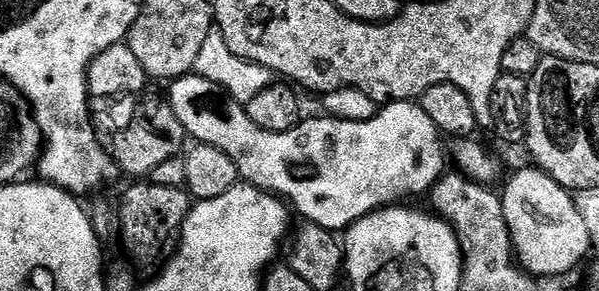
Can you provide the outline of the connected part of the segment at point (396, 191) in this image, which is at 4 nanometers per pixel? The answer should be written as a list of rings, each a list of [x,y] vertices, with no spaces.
[[[188,74],[179,77],[178,80],[170,81],[169,99],[173,106],[173,114],[177,114],[177,118],[181,118],[183,129],[186,130],[188,137],[192,141],[208,144],[209,146],[217,146],[217,150],[221,150],[225,154],[229,154],[229,158],[233,158],[233,166],[237,166],[240,181],[249,183],[255,188],[260,188],[263,192],[269,192],[272,196],[279,197],[280,200],[286,202],[294,211],[299,211],[303,215],[302,219],[309,224],[316,224],[327,229],[332,234],[342,233],[344,230],[356,224],[360,218],[367,216],[371,212],[376,212],[379,208],[398,205],[406,196],[419,196],[430,193],[431,188],[445,174],[443,168],[443,143],[444,137],[441,135],[439,128],[433,126],[433,121],[429,119],[429,114],[425,114],[425,110],[420,108],[415,102],[392,102],[386,106],[380,107],[376,111],[373,118],[368,120],[337,120],[334,118],[322,118],[323,120],[307,120],[304,119],[293,130],[285,130],[284,132],[270,132],[269,130],[261,130],[261,126],[257,126],[257,122],[253,122],[253,118],[249,118],[246,107],[238,104],[228,92],[221,86],[217,86],[213,82],[209,82],[205,78],[194,74]]]

